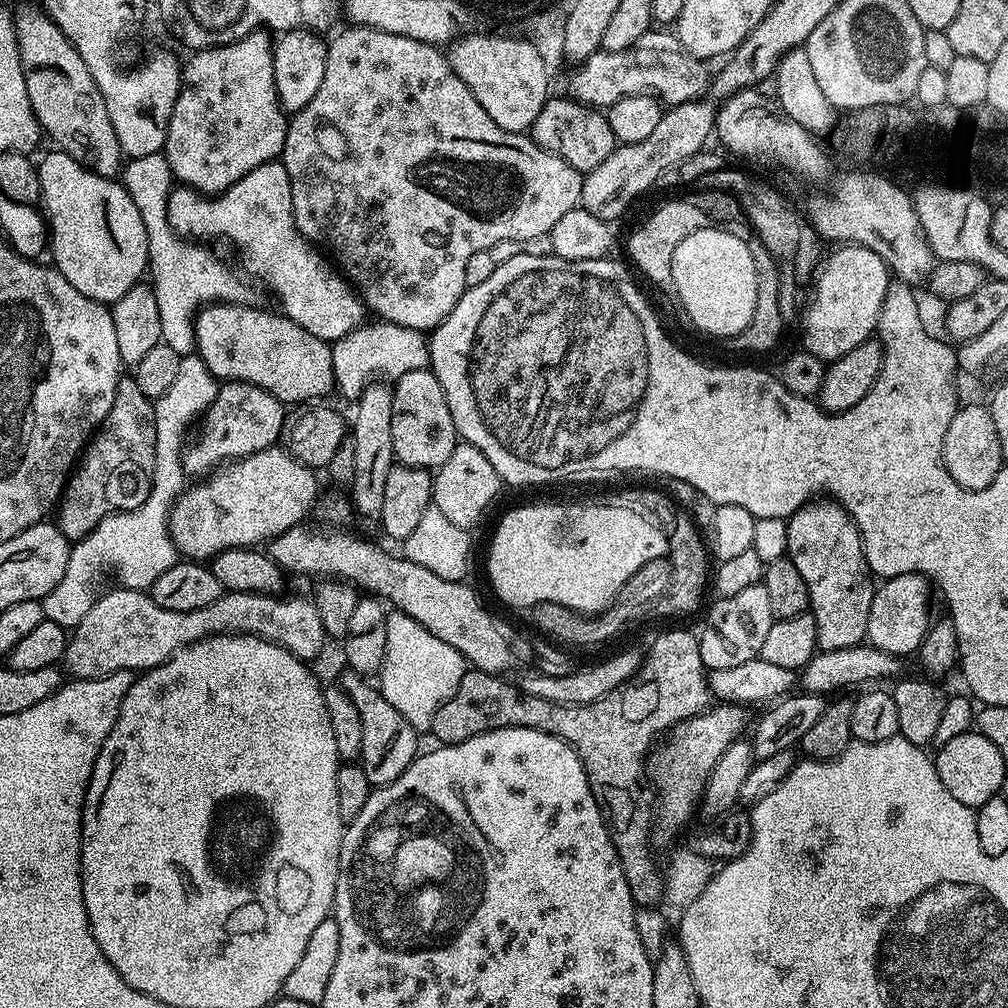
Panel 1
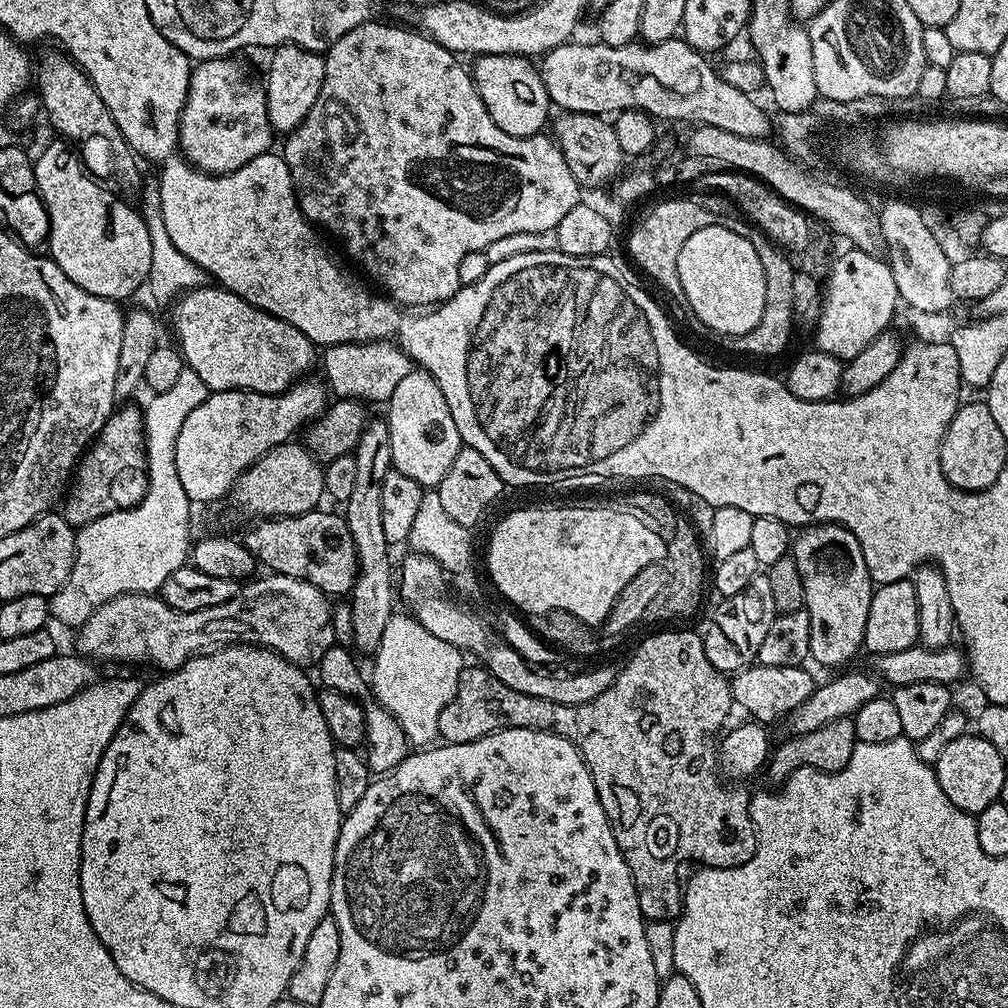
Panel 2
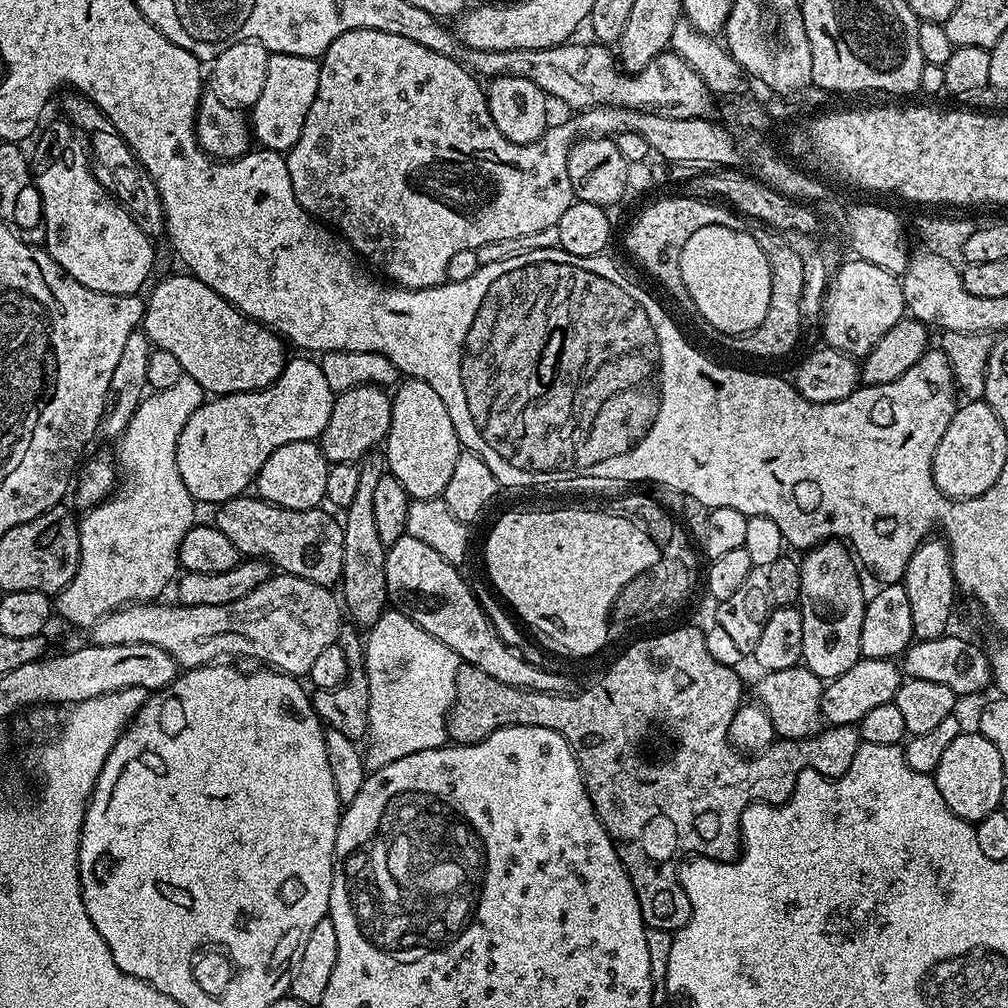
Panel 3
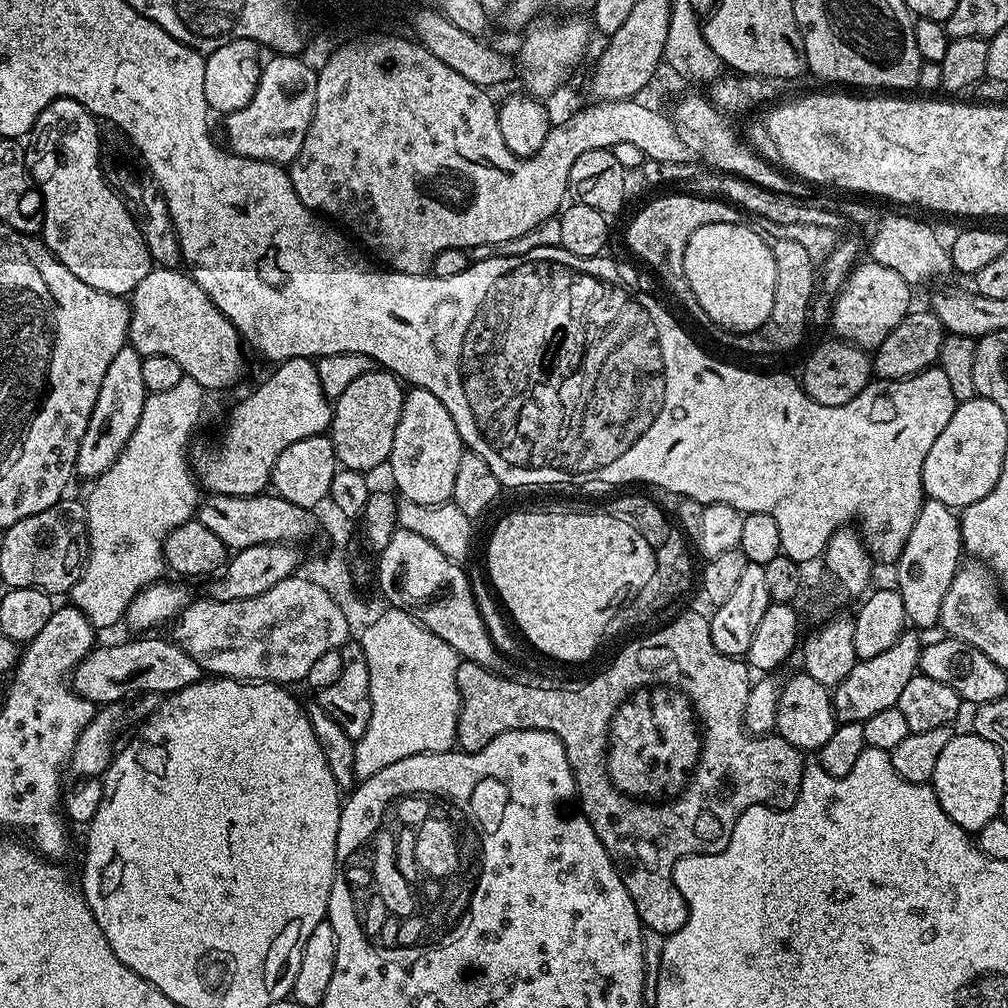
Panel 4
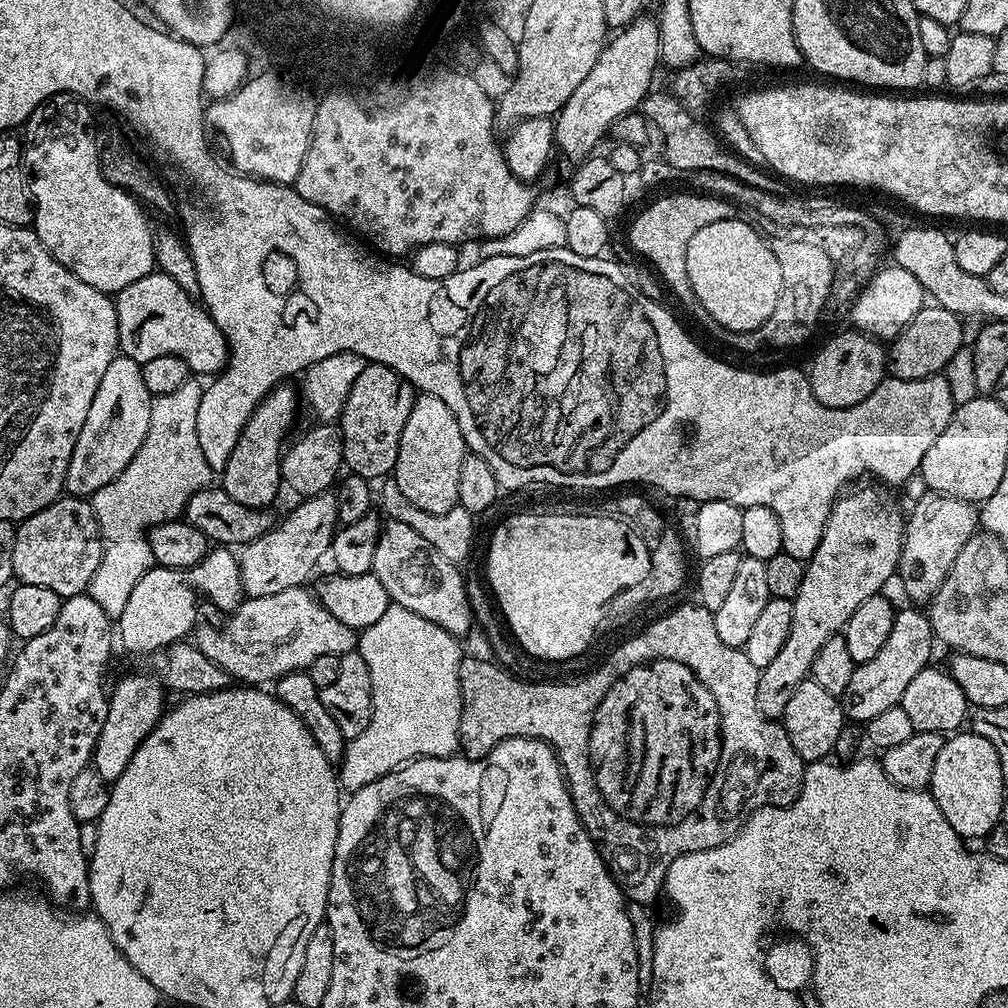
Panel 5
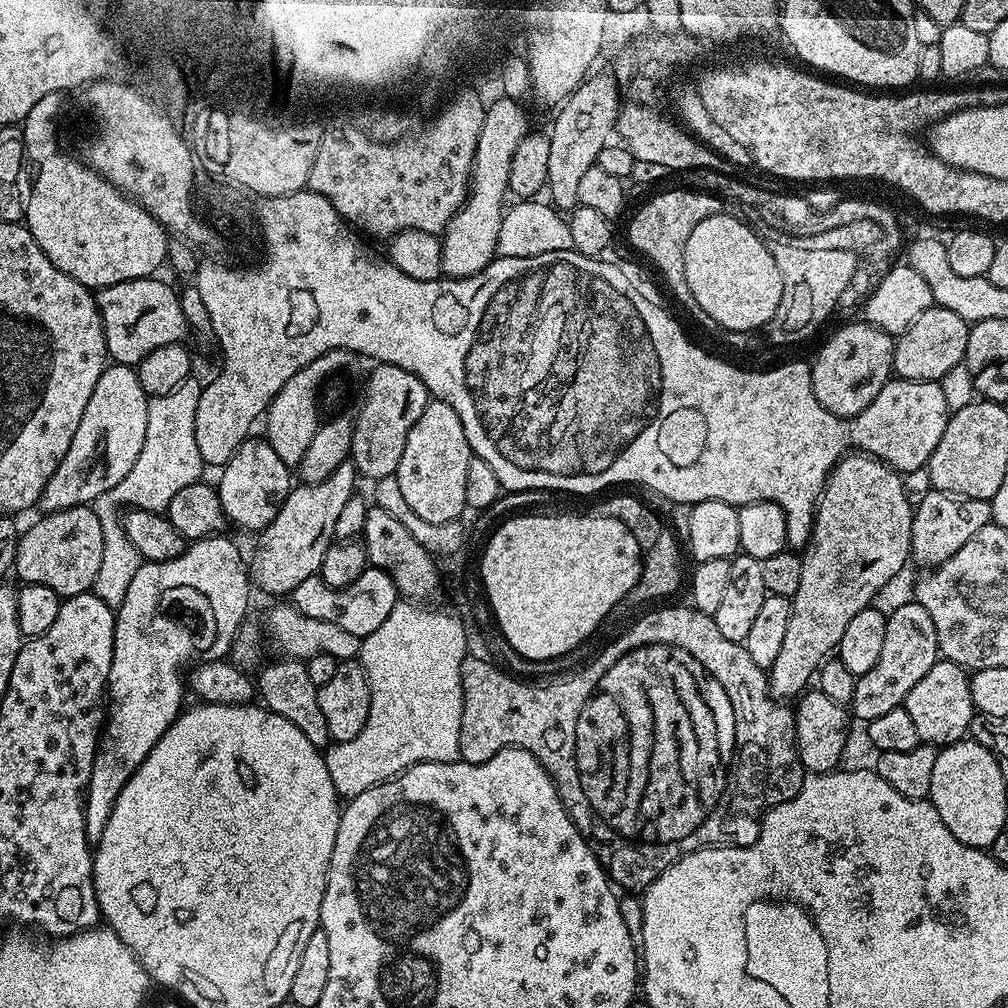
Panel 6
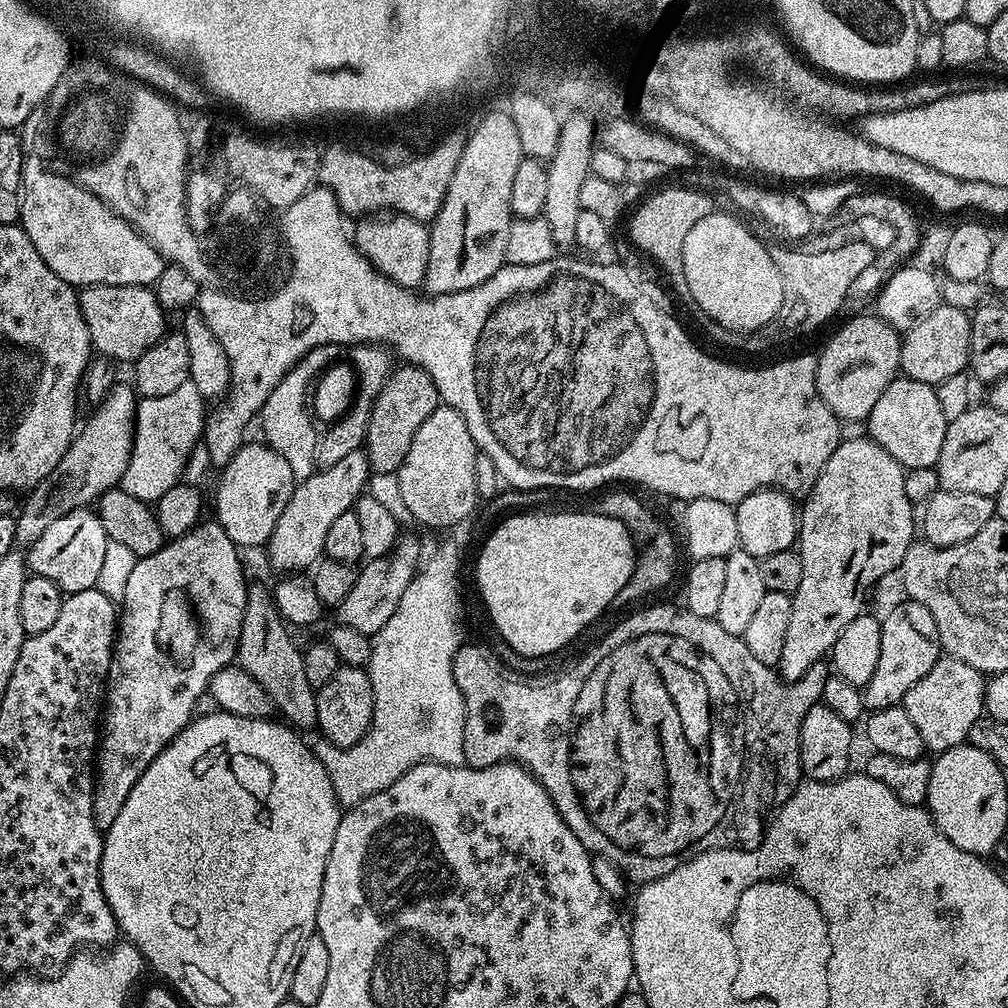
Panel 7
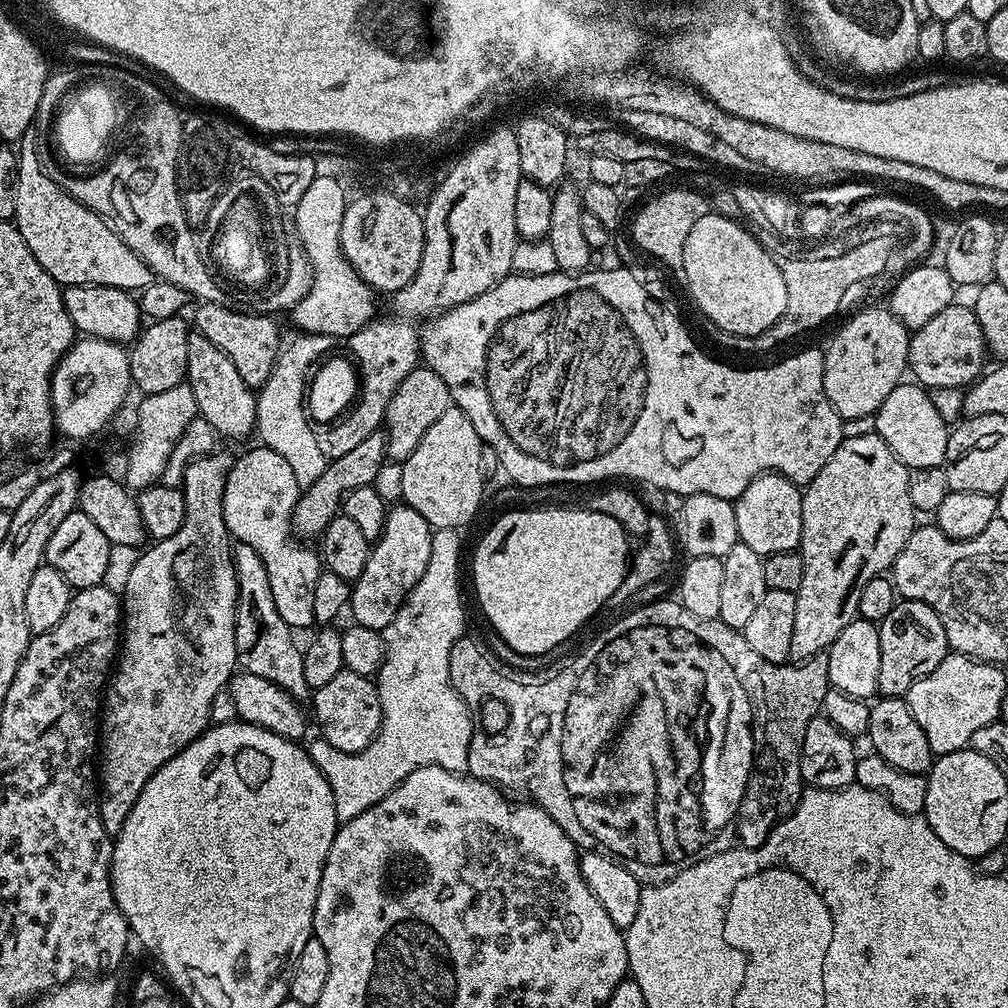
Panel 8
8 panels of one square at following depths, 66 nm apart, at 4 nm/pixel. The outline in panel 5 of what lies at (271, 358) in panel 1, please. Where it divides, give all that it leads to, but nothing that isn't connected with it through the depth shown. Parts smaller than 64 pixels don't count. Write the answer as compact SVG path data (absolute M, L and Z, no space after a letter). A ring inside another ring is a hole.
M153 270L115 293L119 351L142 366L150 358L170 354L186 362L189 373L215 377L228 364L228 343L203 303L197 302L164 272Z

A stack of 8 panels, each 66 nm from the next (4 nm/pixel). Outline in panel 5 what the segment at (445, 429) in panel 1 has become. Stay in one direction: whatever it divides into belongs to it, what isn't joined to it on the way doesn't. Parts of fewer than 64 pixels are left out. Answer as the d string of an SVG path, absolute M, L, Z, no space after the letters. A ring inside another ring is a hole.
M417 395L410 418L406 418L406 426L402 426L402 442L398 442L394 479L402 493L427 514L446 514L458 504L458 473L462 471L465 454L462 430L458 430L458 418L450 414L450 406L446 406L442 398Z

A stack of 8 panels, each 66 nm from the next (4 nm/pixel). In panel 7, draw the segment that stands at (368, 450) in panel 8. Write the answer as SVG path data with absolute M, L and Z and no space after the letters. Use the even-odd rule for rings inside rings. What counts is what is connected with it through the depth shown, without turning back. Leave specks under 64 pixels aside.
M359 448L354 450L354 454L341 458L335 466L320 468L310 478L297 483L266 545L268 560L280 574L303 573L324 556L330 525L334 523L334 518L338 518L338 514L353 511L356 499L365 495L371 472L367 452Z

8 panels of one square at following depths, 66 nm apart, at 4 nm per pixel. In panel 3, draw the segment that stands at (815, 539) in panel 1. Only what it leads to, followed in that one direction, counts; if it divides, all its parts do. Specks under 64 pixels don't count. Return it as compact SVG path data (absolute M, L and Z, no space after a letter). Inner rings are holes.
M828 542L811 549L805 556L808 557L799 561L802 578L798 601L802 614L802 664L818 679L827 682L846 674L850 666L862 659L860 651L866 591L860 585L858 561L847 547Z

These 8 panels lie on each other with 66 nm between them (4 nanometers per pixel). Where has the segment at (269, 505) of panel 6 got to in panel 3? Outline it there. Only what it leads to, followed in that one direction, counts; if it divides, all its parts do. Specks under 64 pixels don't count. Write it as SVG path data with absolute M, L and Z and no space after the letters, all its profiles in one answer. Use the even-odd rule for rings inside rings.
M312 362L308 368L308 380L288 379L277 380L270 390L239 392L205 399L200 408L190 414L186 426L182 426L182 434L178 434L176 457L178 474L182 474L182 482L186 482L186 490L192 495L193 501L201 505L219 506L236 496L245 495L255 485L262 466L266 466L266 458L270 458L278 446L303 440L319 441L322 430L326 430L326 422L330 422L330 410L334 410L338 394L330 382L326 382L326 374L322 374L316 362Z

